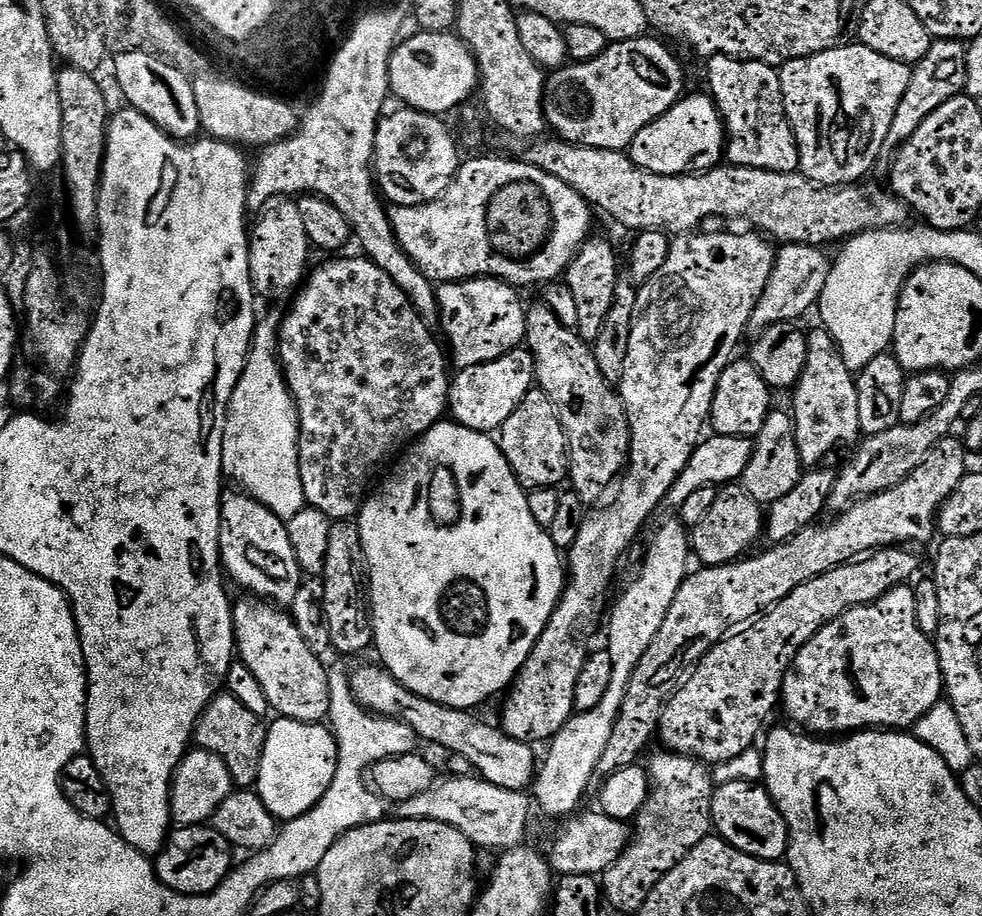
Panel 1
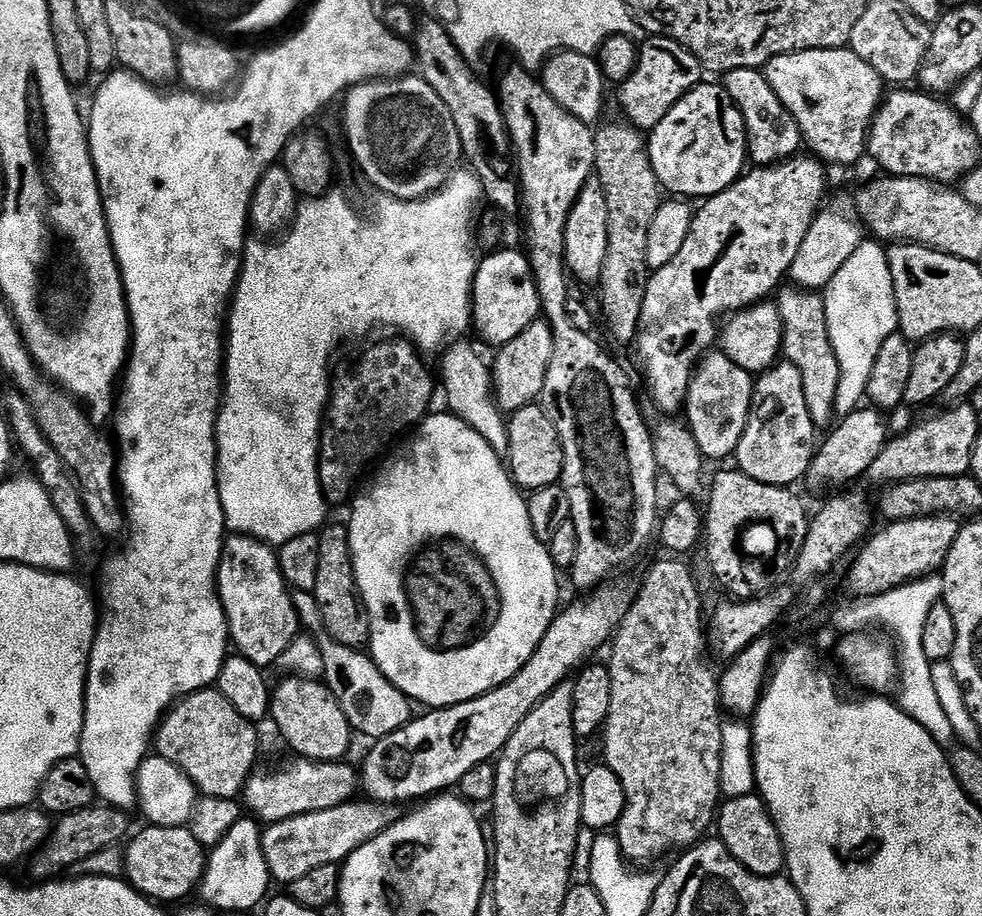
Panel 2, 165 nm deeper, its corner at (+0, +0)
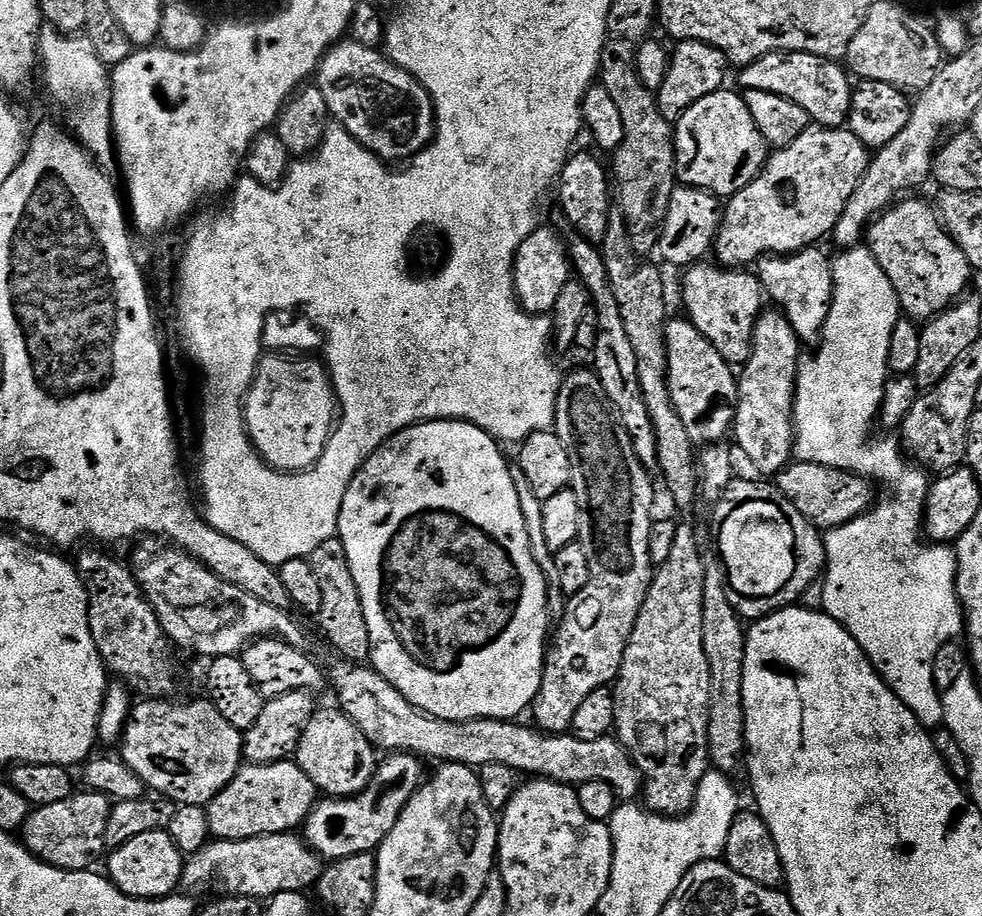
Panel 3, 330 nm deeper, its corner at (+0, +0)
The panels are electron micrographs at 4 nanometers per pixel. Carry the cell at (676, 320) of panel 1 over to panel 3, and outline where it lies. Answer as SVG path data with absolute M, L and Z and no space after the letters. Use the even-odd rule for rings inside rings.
M812 126L794 138L790 146L775 149L765 160L764 169L756 175L754 182L738 190L738 194L731 196L723 205L714 245L715 259L723 267L744 270L763 257L788 256L791 252L819 245L823 236L824 239L831 237L838 218L842 218L842 210L846 210L846 202L850 202L854 190L858 190L858 182L864 177L869 159L870 149L844 128Z

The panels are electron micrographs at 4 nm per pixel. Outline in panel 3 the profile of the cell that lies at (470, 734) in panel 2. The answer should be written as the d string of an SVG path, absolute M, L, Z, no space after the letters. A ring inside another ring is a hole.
M411 752L385 755L376 765L372 781L356 796L324 798L317 803L302 825L303 839L325 861L345 860L354 854L376 852L394 830L402 810L426 779L421 757Z

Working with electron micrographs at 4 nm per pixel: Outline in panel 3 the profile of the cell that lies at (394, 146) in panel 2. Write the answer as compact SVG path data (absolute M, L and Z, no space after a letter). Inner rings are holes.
M345 38L332 45L320 60L314 84L326 97L329 117L346 129L365 152L372 152L385 162L411 161L436 139L436 106L432 95L411 72L402 70L383 51Z

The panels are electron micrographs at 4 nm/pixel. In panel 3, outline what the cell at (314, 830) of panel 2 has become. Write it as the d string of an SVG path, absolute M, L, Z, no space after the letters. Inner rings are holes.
M279 832L245 840L213 839L202 850L185 859L182 884L188 889L216 883L237 896L271 898L283 892L308 890L311 884L313 887L319 881L321 871L322 857L308 845L307 840L292 832Z

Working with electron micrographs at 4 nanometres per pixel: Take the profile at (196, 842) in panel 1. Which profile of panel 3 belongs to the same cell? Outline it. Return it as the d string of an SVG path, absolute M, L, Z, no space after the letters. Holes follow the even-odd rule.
M167 830L151 832L133 838L121 848L111 849L106 872L112 883L128 896L135 896L137 900L163 900L181 887L185 859L184 853L178 850L174 838L170 838Z

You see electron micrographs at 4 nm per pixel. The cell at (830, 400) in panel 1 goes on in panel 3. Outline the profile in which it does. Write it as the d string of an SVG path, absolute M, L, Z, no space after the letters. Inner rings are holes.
M819 247L803 248L800 252L791 252L788 256L766 256L759 261L758 275L767 299L772 300L777 309L794 326L794 334L801 345L819 345L824 339L824 330L828 327L828 315L836 295L834 264Z

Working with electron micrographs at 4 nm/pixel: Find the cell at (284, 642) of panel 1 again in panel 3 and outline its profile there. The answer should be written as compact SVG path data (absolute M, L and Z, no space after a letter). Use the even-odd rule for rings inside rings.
M333 706L321 707L312 715L310 722L306 722L306 730L302 730L294 759L321 793L332 798L343 798L358 795L372 781L378 752L366 734L362 734L360 727L343 710Z

